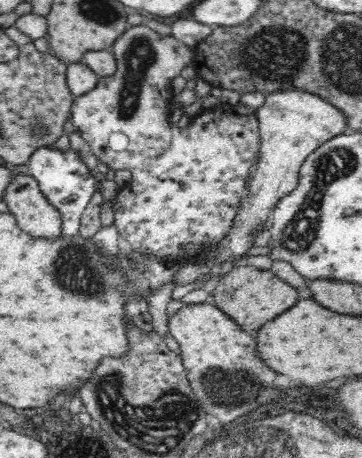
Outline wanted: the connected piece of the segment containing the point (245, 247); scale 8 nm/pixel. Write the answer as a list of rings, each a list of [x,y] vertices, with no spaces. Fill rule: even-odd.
[[[290,89],[273,92],[265,97],[264,104],[257,110],[259,123],[259,158],[252,179],[247,183],[248,190],[241,197],[237,214],[233,219],[234,225],[230,233],[220,241],[220,247],[214,260],[205,260],[204,256],[197,260],[203,261],[204,267],[212,269],[214,263],[224,263],[224,271],[233,267],[231,261],[248,258],[257,235],[266,228],[266,221],[282,197],[296,189],[302,163],[325,141],[346,131],[346,117],[332,105],[328,105],[318,95]]]

